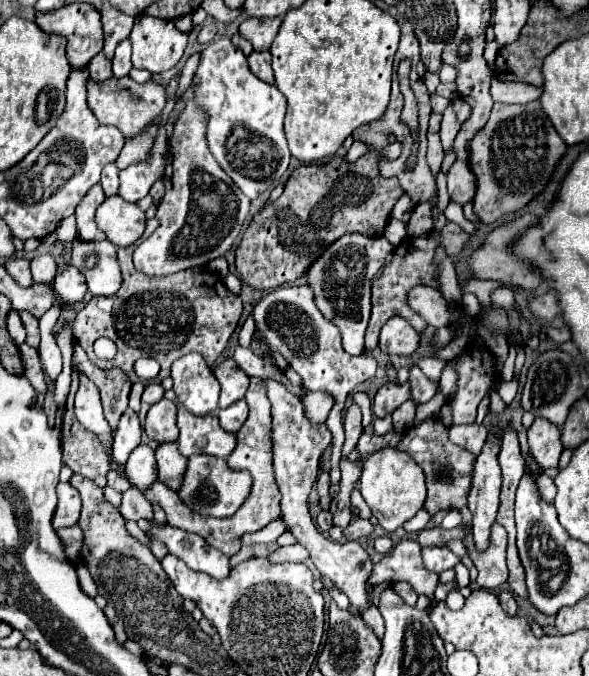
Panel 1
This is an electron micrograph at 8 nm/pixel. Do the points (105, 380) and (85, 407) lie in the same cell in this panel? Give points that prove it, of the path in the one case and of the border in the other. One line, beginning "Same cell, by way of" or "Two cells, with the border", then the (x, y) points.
Two cells, with the border (81, 373), (98, 387), (103, 413), (105, 413), (107, 423), (109, 423), (110, 428), (114, 432)

